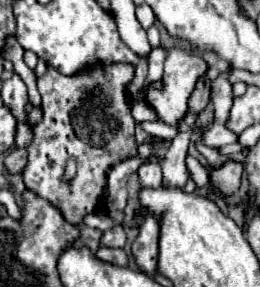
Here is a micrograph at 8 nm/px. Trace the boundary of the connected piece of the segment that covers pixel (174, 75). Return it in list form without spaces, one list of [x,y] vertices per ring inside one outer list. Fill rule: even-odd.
[[[182,47],[170,49],[164,63],[164,89],[148,89],[146,103],[158,113],[160,121],[176,125],[188,109],[188,97],[196,79],[204,73],[206,63],[196,53]]]

